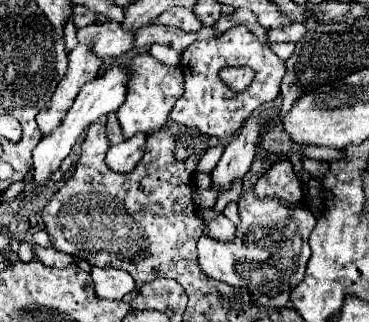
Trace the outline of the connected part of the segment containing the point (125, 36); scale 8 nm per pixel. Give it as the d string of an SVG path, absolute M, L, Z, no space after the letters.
M103 22L99 26L91 24L77 30L77 40L81 40L83 44L91 44L97 56L117 60L133 48L135 34L125 30L117 22Z

